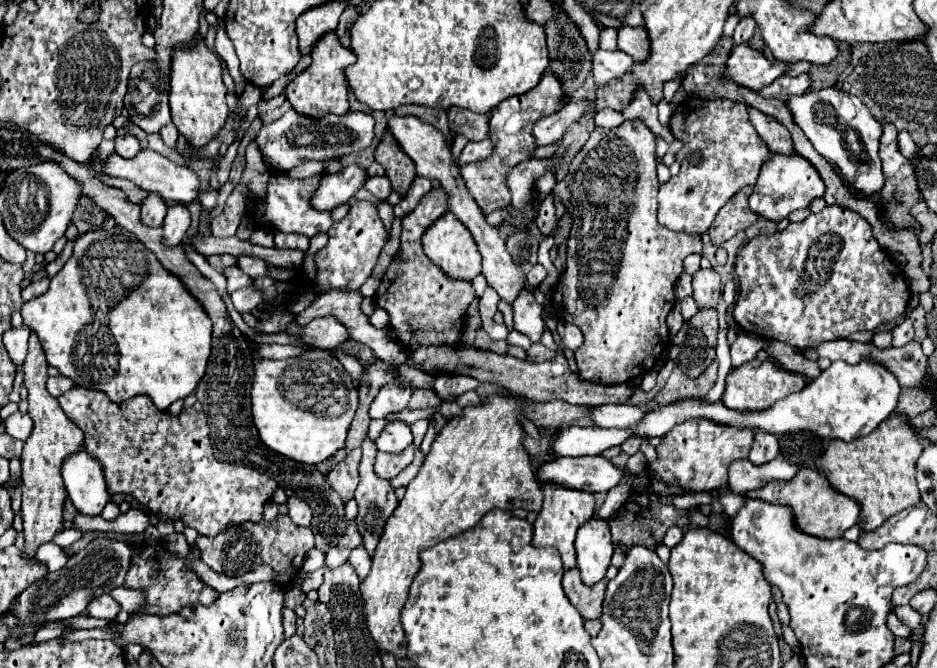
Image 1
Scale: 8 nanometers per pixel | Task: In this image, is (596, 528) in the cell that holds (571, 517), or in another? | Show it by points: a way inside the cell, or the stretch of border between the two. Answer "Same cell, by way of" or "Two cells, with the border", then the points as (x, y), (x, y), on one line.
Two cells, with the border (577, 568), (575, 538), (578, 529), (580, 528), (580, 525), (583, 525), (588, 519), (590, 519), (590, 517), (595, 516)

